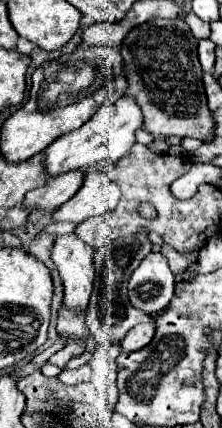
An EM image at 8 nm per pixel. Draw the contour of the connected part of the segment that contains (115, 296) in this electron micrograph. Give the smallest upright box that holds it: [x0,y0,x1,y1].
[85,232,155,346]

